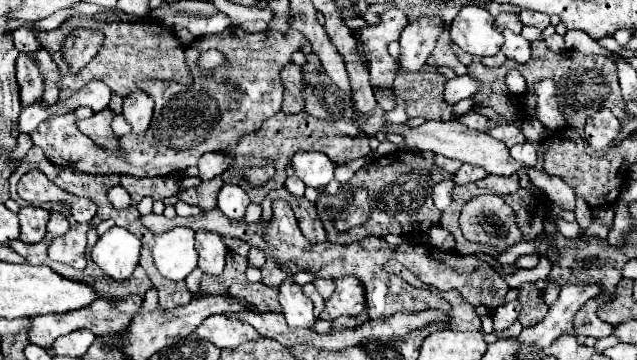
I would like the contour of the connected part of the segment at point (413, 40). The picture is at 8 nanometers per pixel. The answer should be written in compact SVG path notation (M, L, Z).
M421 17L415 23L409 23L401 37L401 57L399 57L399 69L405 73L419 71L431 51L435 49L435 41L443 31L443 21L439 17Z

